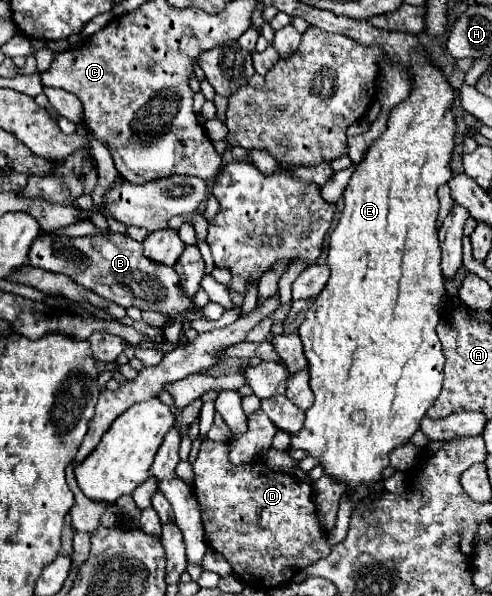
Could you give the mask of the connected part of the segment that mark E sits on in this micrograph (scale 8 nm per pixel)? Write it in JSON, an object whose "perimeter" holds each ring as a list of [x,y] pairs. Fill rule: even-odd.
{"perimeter":[[[414,56],[414,80],[412,80],[412,90],[410,96],[396,104],[386,122],[384,134],[372,142],[372,146],[366,150],[362,162],[354,168],[354,174],[344,190],[344,200],[346,206],[342,210],[342,218],[338,220],[338,226],[330,234],[330,248],[328,248],[328,266],[330,266],[330,280],[326,282],[324,290],[314,298],[312,306],[306,310],[306,320],[300,326],[300,338],[304,344],[304,352],[308,358],[308,372],[310,372],[310,388],[316,396],[314,404],[310,410],[306,410],[306,422],[304,428],[296,434],[290,434],[290,448],[295,450],[306,450],[312,456],[318,456],[326,474],[334,476],[336,480],[344,482],[346,486],[358,486],[358,484],[374,484],[382,480],[382,470],[390,464],[388,452],[394,450],[396,446],[402,446],[408,442],[408,438],[418,430],[420,418],[426,414],[426,410],[432,406],[432,402],[440,394],[440,386],[444,380],[444,354],[440,348],[440,340],[436,334],[436,326],[440,322],[440,310],[444,308],[444,278],[440,272],[440,244],[438,244],[438,188],[444,186],[452,178],[450,162],[454,154],[454,134],[456,134],[456,120],[454,120],[454,88],[448,82],[448,76],[432,62],[432,60],[422,60],[422,56]]]}

